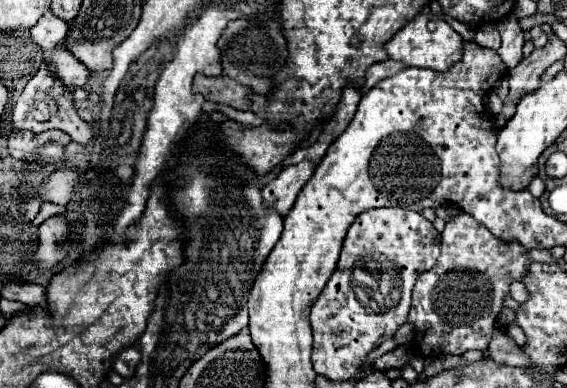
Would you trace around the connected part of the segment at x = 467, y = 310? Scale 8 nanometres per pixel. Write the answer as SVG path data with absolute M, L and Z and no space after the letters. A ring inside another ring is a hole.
M459 213L457 217L453 217L453 219L445 225L445 229L443 229L443 233L441 233L441 255L439 255L437 263L435 263L429 271L425 271L425 273L419 275L419 279L417 279L417 283L415 283L415 289L413 289L413 303L411 303L411 311L409 311L409 323L415 327L415 345L417 345L417 349L419 349L421 353L429 353L429 355L439 355L439 353L443 353L443 355L463 355L465 351L471 351L471 349L487 351L489 341L491 341L491 335L493 335L495 321L497 321L497 317L499 317L499 313L501 313L501 309L503 309L505 297L509 295L509 285L511 285L513 281L523 281L523 277L525 277L529 265L531 265L531 259L527 257L527 249L525 249L521 243L497 239L495 235L491 235L491 231L489 231L487 227L479 225L479 223L477 223L471 215L467 215L467 213Z

